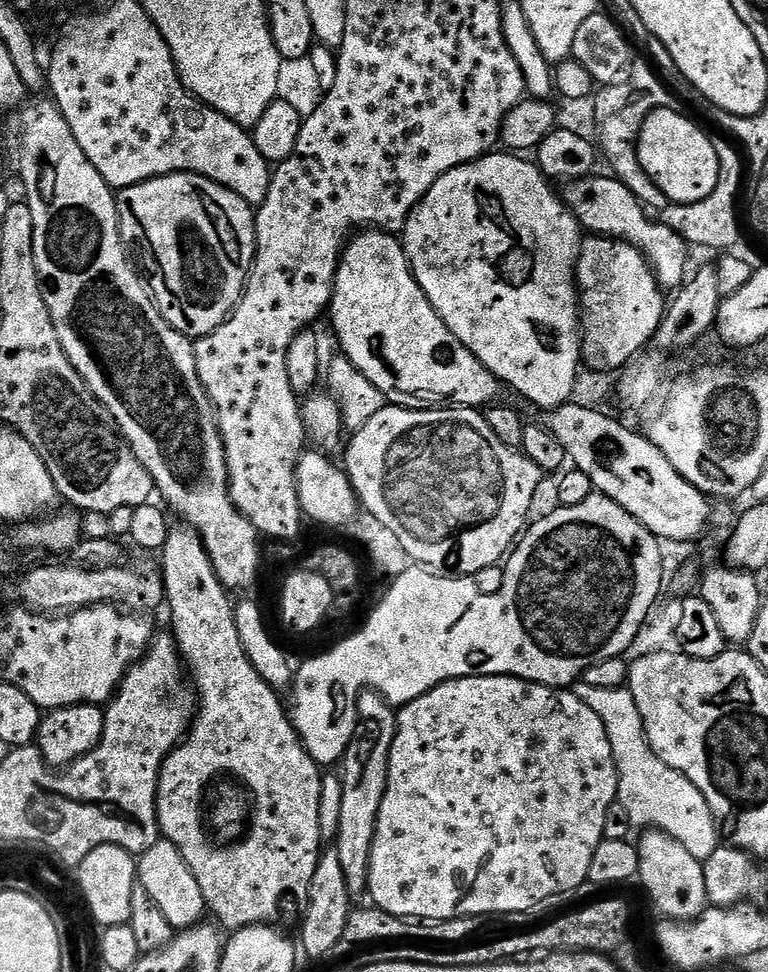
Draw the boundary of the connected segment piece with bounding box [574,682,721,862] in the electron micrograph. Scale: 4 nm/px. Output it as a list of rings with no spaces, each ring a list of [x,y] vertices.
[[[582,682],[575,685],[574,691],[578,699],[586,702],[586,706],[590,706],[590,710],[602,718],[602,726],[606,726],[606,738],[610,738],[610,750],[618,770],[618,803],[624,807],[626,814],[630,814],[633,829],[664,833],[680,842],[701,862],[710,858],[721,843],[710,806],[706,798],[702,798],[702,790],[698,790],[690,778],[666,766],[666,762],[654,754],[644,729],[642,714],[638,714],[634,694],[627,687],[601,690],[599,686],[586,686]]]

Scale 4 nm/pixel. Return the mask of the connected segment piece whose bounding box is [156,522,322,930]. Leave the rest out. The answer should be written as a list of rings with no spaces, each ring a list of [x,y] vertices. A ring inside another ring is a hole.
[[[180,522],[177,525],[177,528],[175,525],[168,529],[166,546],[158,556],[158,567],[164,576],[166,609],[168,608],[169,614],[172,615],[170,632],[176,641],[176,649],[180,651],[180,659],[184,661],[187,671],[190,673],[191,683],[198,693],[198,711],[191,721],[188,735],[164,759],[164,765],[160,771],[158,794],[156,795],[160,834],[163,839],[174,842],[174,846],[178,846],[178,850],[182,850],[182,858],[186,858],[186,866],[190,866],[190,874],[194,874],[194,879],[198,881],[198,887],[202,889],[205,909],[211,915],[213,912],[217,916],[215,919],[225,929],[227,929],[226,927],[228,930],[249,928],[255,924],[267,924],[275,921],[276,911],[279,910],[284,895],[287,892],[303,893],[306,885],[314,878],[314,870],[318,866],[322,851],[320,827],[318,826],[318,802],[322,794],[322,786],[320,785],[322,768],[321,765],[314,762],[314,758],[310,758],[310,754],[304,749],[300,735],[296,733],[296,727],[293,726],[289,713],[286,711],[285,701],[284,704],[280,701],[281,693],[267,684],[258,674],[258,670],[254,670],[250,658],[246,658],[242,638],[238,638],[234,600],[228,597],[231,596],[229,589],[225,588],[224,583],[218,578],[202,538],[187,524]]]

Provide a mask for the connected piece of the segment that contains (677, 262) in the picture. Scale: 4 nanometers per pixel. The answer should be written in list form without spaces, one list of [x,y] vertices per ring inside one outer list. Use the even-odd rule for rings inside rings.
[[[593,174],[584,176],[581,180],[565,183],[563,188],[563,202],[574,213],[576,221],[580,223],[585,233],[592,236],[606,236],[613,240],[625,240],[628,244],[633,244],[648,259],[648,264],[661,288],[676,290],[684,283],[690,272],[689,245],[677,232],[670,230],[670,226],[660,223],[659,219],[653,217],[651,220],[648,217],[651,215],[644,205],[622,181],[611,174],[605,176]]]

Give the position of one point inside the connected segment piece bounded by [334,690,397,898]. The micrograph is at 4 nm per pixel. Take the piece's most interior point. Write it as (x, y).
(363, 772)

